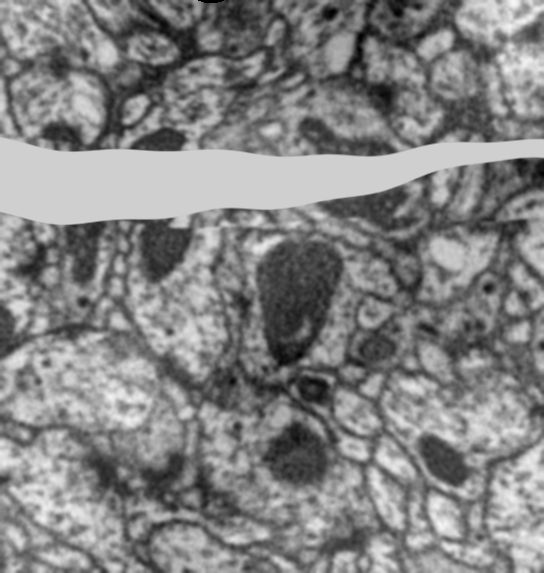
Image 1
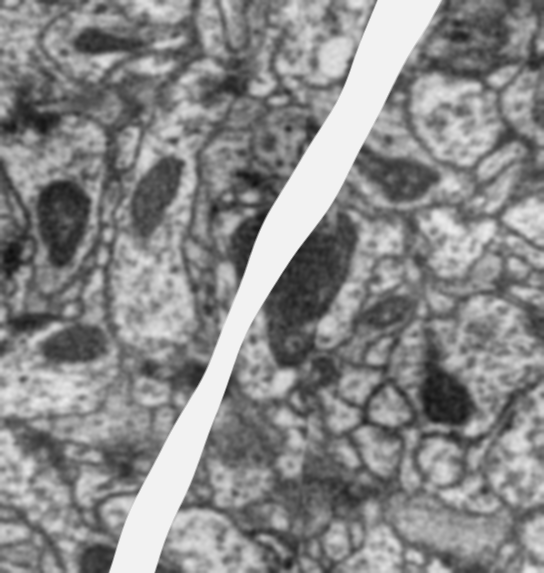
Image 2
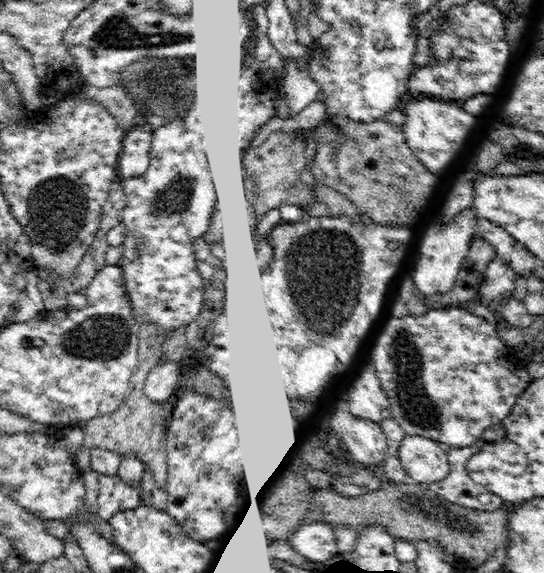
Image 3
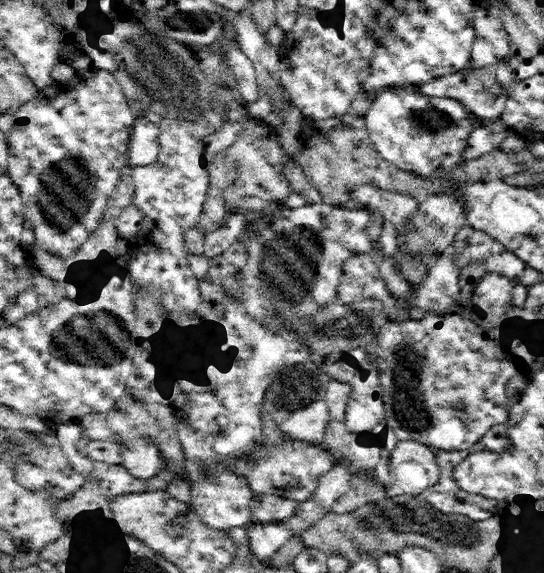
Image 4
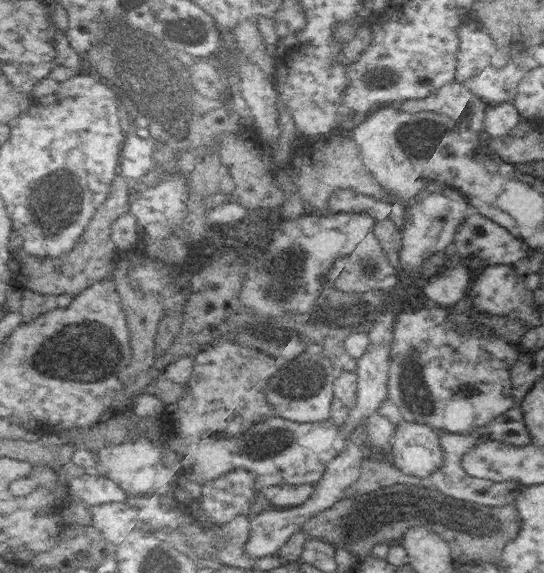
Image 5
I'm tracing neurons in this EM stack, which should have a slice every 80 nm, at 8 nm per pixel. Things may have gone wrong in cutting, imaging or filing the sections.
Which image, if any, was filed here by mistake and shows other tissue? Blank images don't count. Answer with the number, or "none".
none

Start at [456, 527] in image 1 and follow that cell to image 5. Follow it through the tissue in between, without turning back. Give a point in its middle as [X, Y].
[415, 449]

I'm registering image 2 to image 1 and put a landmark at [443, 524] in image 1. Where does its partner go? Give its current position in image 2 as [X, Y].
[442, 474]

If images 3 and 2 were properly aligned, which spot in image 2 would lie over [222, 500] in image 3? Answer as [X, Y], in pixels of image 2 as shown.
[266, 498]

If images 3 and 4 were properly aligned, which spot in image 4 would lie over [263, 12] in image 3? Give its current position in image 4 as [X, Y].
[232, 11]

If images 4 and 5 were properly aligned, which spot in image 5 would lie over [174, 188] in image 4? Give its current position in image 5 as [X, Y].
[164, 201]

